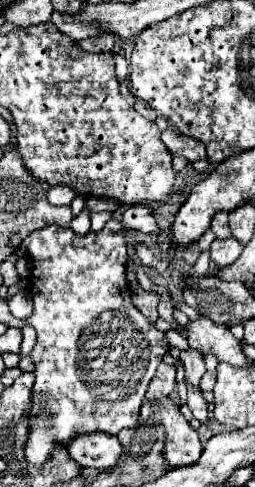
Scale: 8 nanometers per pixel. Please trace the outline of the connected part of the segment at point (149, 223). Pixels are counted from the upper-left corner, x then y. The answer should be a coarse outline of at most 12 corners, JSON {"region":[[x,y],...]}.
{"region":[[129,206],[121,222],[127,230],[155,232],[149,206]]}

